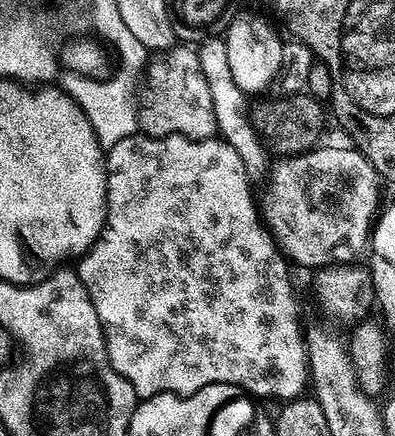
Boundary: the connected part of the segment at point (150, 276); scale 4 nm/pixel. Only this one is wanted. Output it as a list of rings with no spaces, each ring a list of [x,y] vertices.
[[[170,134],[164,138],[144,137],[142,141],[132,141],[118,147],[117,153],[123,158],[116,160],[115,167],[112,165],[107,175],[107,205],[113,213],[108,217],[98,240],[77,262],[79,278],[85,284],[103,325],[107,361],[122,378],[133,384],[133,392],[139,400],[158,394],[186,396],[209,384],[240,386],[259,400],[267,397],[280,400],[299,398],[304,393],[303,385],[308,385],[309,373],[305,334],[299,331],[299,306],[295,303],[295,290],[291,287],[291,274],[287,271],[289,262],[261,221],[256,195],[255,198],[251,195],[253,182],[247,176],[245,164],[241,164],[241,156],[237,156],[231,145],[218,136],[186,138],[180,134]]]

